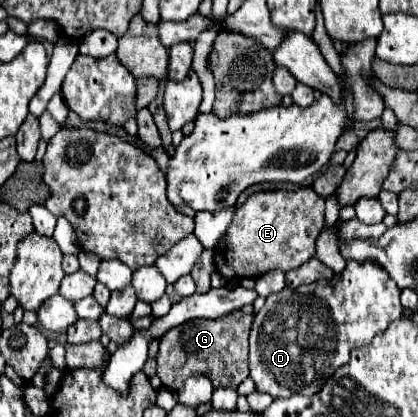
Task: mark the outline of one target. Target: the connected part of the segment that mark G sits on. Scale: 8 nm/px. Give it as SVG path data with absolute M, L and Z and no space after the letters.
M233 311L219 319L191 319L167 331L159 339L161 345L157 355L157 375L161 377L161 383L171 391L179 391L187 377L207 375L213 381L213 387L237 387L249 377L247 355L253 317L253 313L245 315Z

